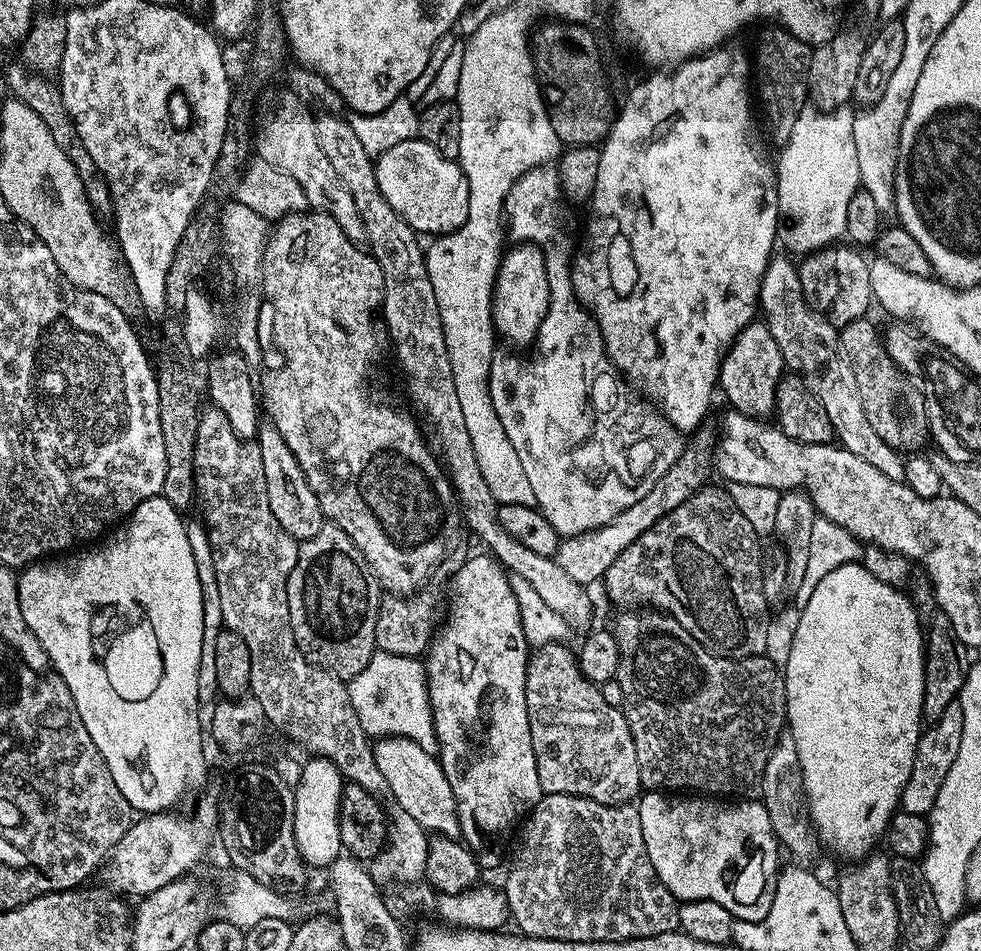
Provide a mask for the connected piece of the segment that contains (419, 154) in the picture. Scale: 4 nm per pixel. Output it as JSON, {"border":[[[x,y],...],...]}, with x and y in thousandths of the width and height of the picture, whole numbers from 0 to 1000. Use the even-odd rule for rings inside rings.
{"border":[[[427,145],[406,149],[406,154],[398,154],[388,164],[381,168],[385,200],[389,202],[393,212],[402,219],[402,223],[410,228],[425,246],[437,244],[437,249],[443,250],[462,244],[464,240],[469,240],[471,233],[475,233],[477,228],[477,218],[479,217],[479,200],[473,186],[473,180],[469,178],[465,168],[456,168],[438,149]]]}

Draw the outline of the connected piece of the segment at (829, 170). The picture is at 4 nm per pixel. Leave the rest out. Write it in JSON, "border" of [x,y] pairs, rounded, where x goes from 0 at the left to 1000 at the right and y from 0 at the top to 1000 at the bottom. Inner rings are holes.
{"border":[[[823,111],[815,117],[813,124],[809,128],[809,137],[805,137],[805,141],[798,148],[799,157],[795,160],[795,169],[790,169],[791,178],[791,203],[793,204],[793,217],[795,225],[798,228],[797,234],[793,241],[794,247],[797,249],[797,257],[804,261],[802,264],[815,265],[814,267],[823,267],[832,265],[836,261],[842,261],[853,256],[855,248],[859,249],[862,245],[862,221],[866,218],[866,208],[871,208],[871,204],[878,197],[877,180],[875,179],[875,158],[871,158],[871,118],[867,113],[851,114],[849,118],[838,118],[831,111]]]}

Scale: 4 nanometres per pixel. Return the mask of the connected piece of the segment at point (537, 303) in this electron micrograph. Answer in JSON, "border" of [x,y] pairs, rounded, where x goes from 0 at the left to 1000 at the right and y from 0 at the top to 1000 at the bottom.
{"border":[[[527,256],[519,260],[506,283],[506,297],[502,309],[502,340],[511,354],[522,362],[541,363],[559,329],[561,301],[557,292],[557,275],[546,257]]]}

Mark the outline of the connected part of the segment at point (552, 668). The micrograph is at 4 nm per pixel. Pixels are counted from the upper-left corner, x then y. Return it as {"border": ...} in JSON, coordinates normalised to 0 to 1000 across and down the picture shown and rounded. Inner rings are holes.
{"border":[[[571,675],[556,677],[538,691],[536,751],[551,834],[585,835],[615,845],[647,842],[654,825],[640,757],[596,713],[588,687],[575,680]]]}

